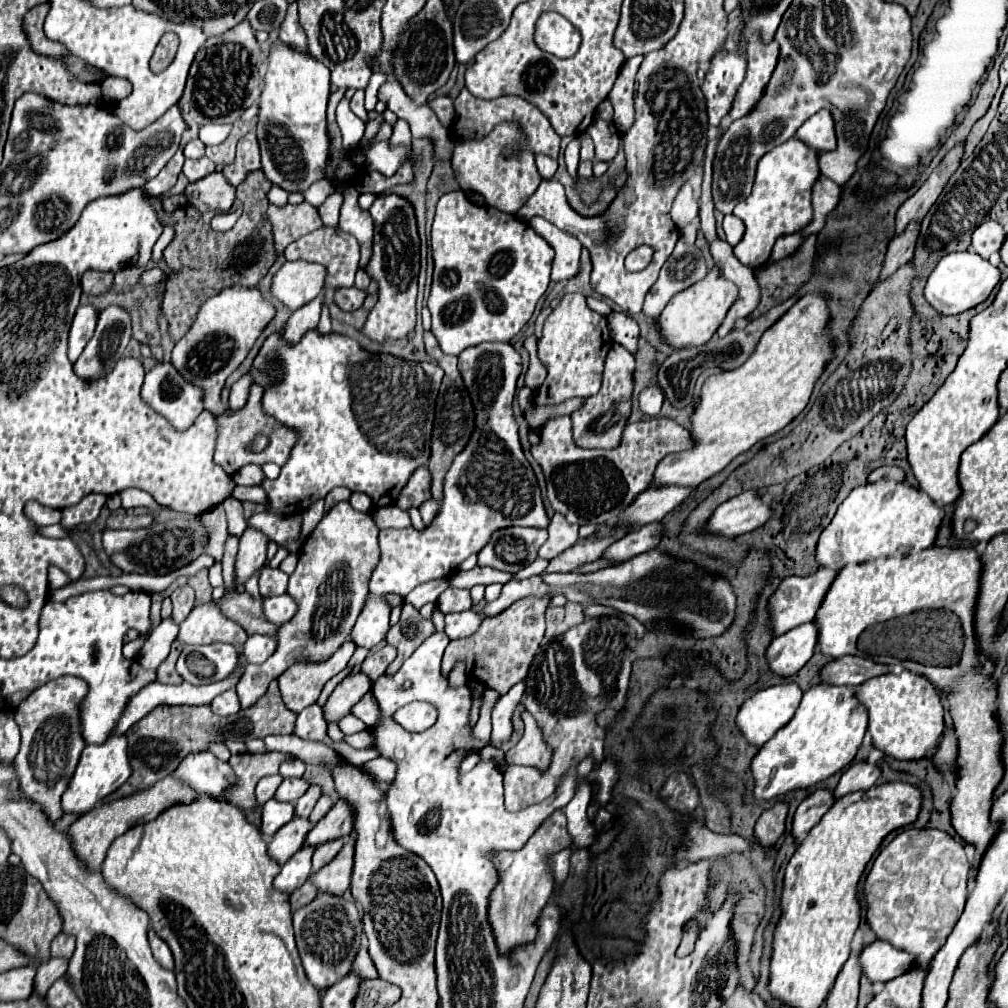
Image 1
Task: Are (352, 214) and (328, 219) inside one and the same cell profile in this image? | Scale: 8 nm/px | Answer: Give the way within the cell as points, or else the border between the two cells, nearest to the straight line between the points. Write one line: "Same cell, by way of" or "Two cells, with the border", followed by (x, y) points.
Two cells, with the border (337, 227), (339, 223), (340, 209), (344, 201), (343, 190), (341, 188)

